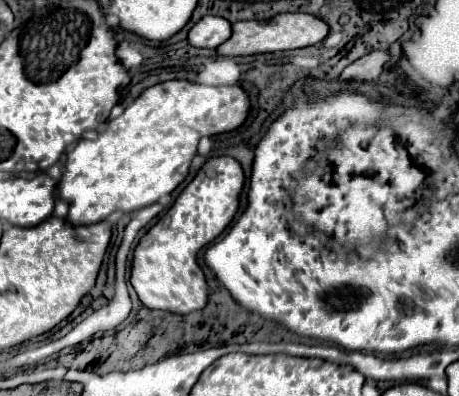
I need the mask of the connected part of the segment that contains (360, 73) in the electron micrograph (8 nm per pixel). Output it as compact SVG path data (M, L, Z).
M371 51L365 57L357 59L355 63L351 63L349 67L343 69L341 73L341 81L363 81L363 83L371 83L381 75L381 67L389 61L389 55L385 51Z

